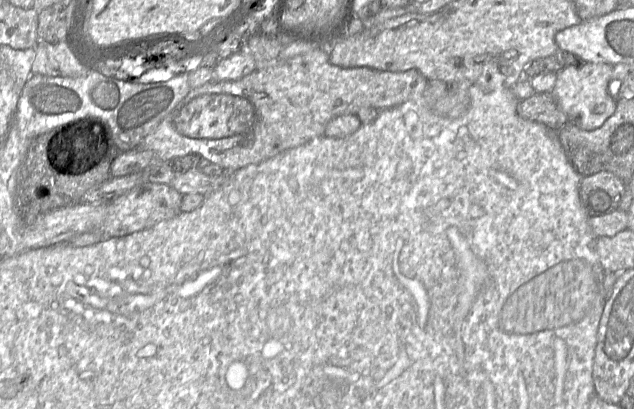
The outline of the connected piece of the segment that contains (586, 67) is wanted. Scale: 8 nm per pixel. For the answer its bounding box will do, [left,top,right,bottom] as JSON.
[551,62,617,131]

